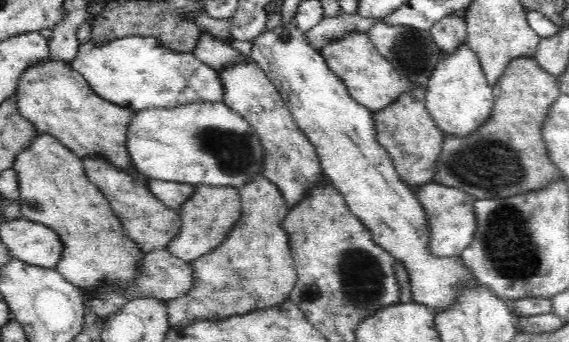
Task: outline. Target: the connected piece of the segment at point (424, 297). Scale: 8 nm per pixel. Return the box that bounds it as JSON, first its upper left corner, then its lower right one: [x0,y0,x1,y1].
[250,20,474,311]

